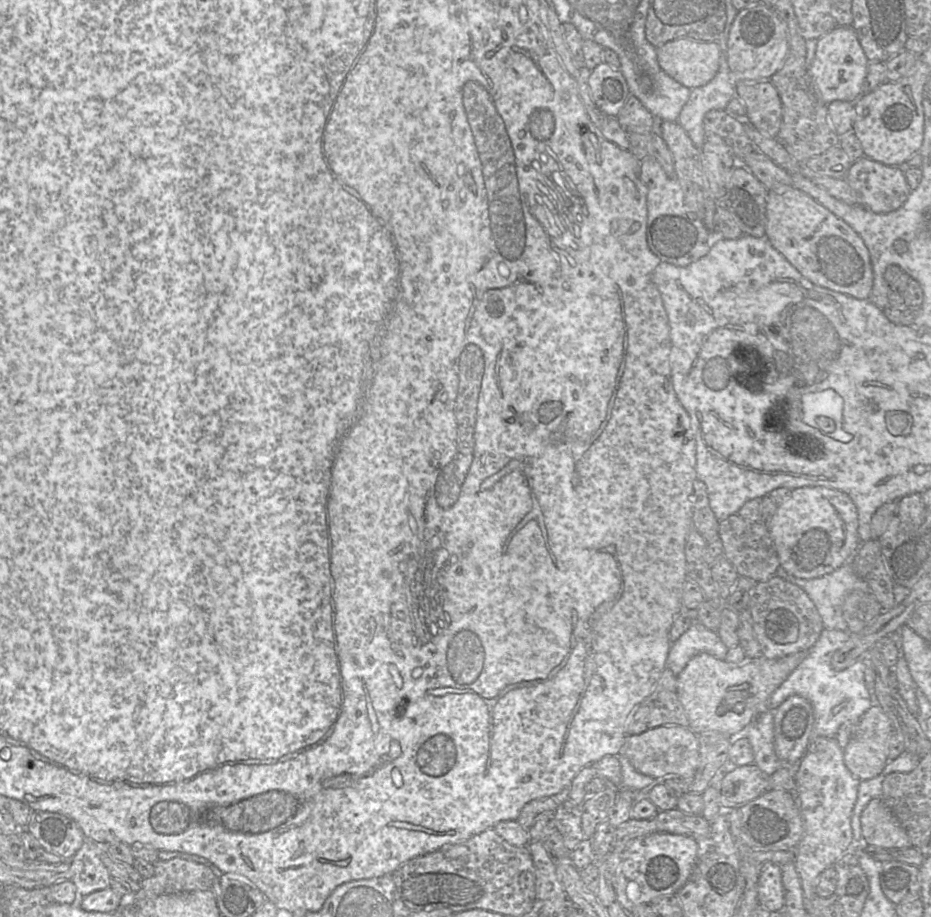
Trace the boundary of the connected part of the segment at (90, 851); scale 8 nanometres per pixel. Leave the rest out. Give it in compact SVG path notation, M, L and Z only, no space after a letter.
M86 839L81 848L71 857L73 875L71 881L76 886L76 893L88 895L109 888L112 877L101 859L106 846L108 845L100 845Z

